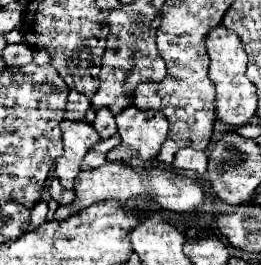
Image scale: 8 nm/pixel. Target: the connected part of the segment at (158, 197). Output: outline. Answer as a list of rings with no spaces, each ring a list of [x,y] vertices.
[[[106,163],[98,169],[92,171],[82,171],[80,177],[76,177],[76,189],[74,189],[74,201],[66,207],[58,207],[56,211],[56,219],[64,221],[70,215],[76,215],[78,211],[82,211],[84,207],[90,207],[94,203],[106,201],[106,199],[116,199],[120,203],[132,199],[132,197],[150,197],[156,205],[160,205],[162,209],[168,211],[176,211],[176,213],[194,213],[196,209],[202,207],[204,203],[204,191],[200,187],[198,181],[182,177],[178,173],[166,171],[166,169],[144,169],[144,171],[136,171],[128,165],[120,165],[120,163]]]

